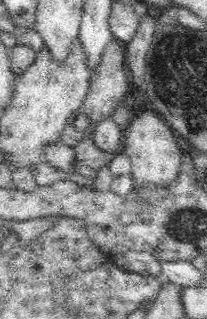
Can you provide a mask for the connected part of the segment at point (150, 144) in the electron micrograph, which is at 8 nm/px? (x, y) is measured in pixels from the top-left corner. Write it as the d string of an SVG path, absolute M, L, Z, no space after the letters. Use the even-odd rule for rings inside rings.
M155 111L141 112L130 124L129 132L123 137L120 151L131 161L130 174L134 190L141 190L152 184L165 191L167 184L179 176L183 153L175 141L175 136L169 125Z

